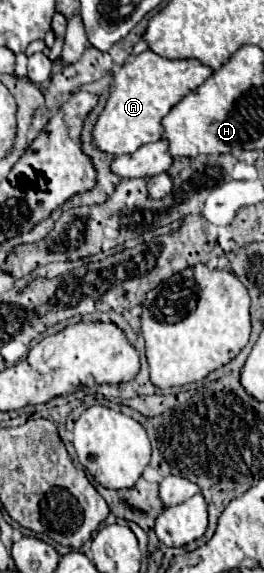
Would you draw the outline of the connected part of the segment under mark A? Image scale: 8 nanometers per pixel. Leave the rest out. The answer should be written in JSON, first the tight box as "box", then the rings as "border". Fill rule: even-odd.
{"box":[93,50,215,154],"border":[[[147,50],[139,56],[127,60],[115,74],[113,74],[113,92],[107,100],[105,110],[101,112],[95,130],[93,142],[99,150],[109,154],[129,154],[135,152],[139,146],[157,142],[163,138],[163,116],[189,92],[199,88],[215,70],[195,62],[193,58],[187,60],[167,60],[159,58],[159,54]]]}

